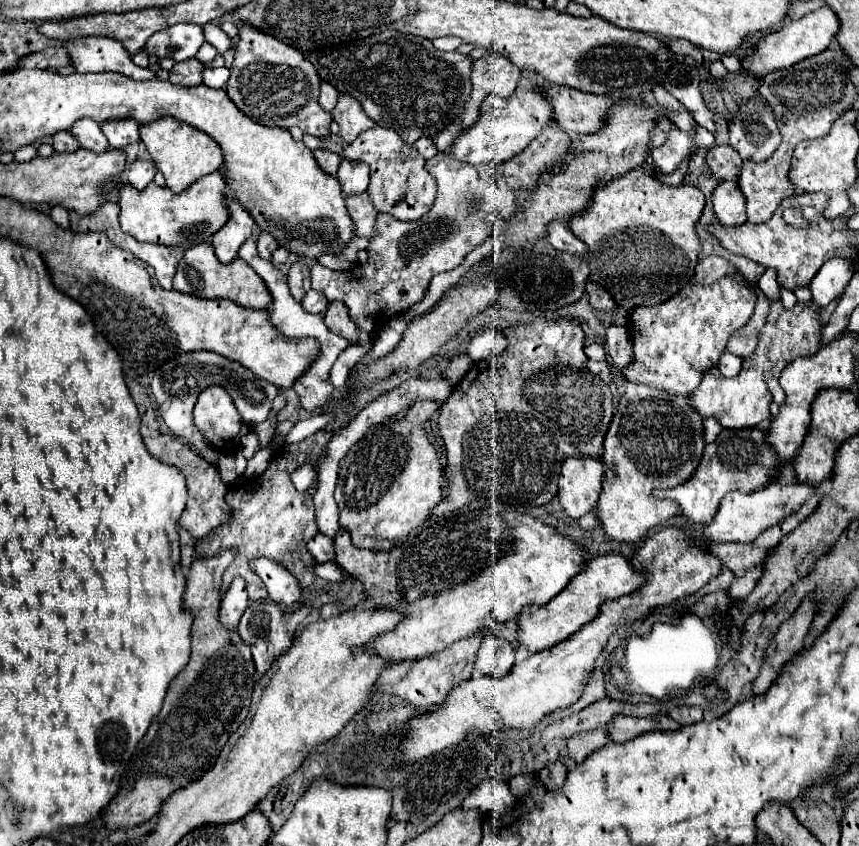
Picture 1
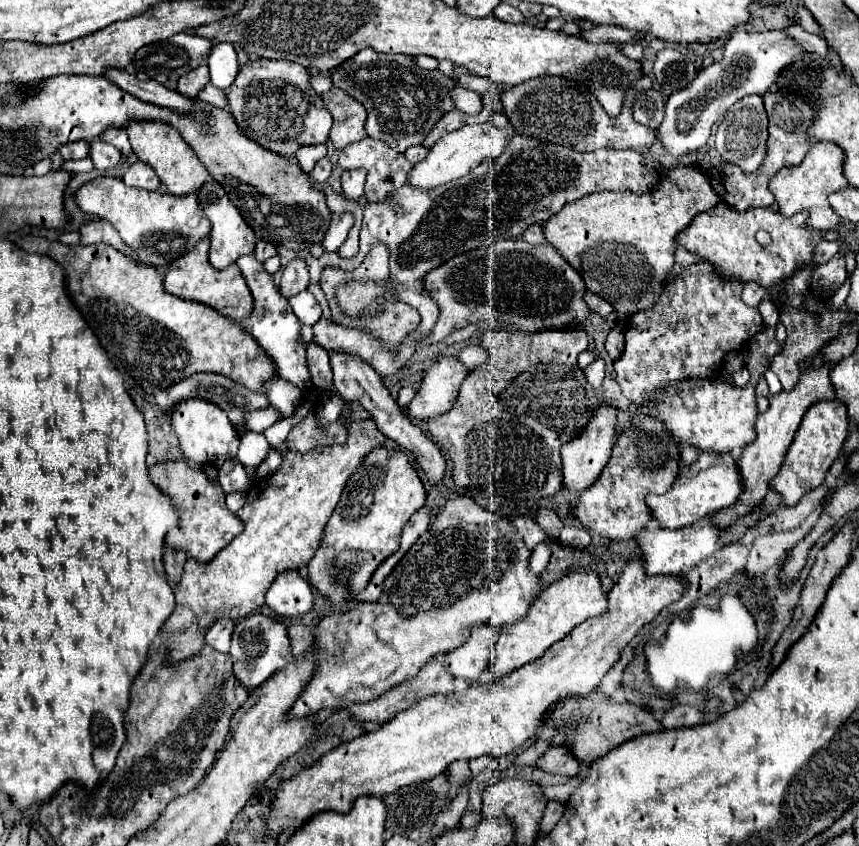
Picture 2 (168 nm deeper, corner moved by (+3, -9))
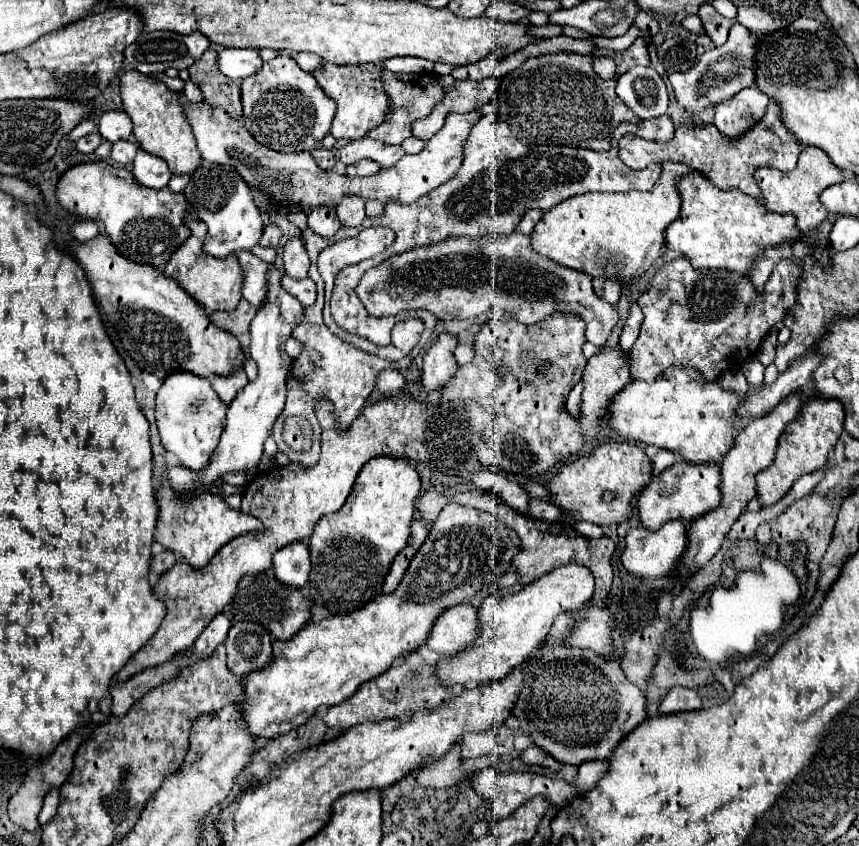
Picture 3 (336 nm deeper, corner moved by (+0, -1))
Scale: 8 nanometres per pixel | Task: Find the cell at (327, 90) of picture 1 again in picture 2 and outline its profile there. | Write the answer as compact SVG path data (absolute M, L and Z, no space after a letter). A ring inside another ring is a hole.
M314 72L314 74L310 74L310 86L312 86L312 90L320 96L320 94L324 94L324 92L330 90L332 80L330 80L328 74L318 74L318 72Z

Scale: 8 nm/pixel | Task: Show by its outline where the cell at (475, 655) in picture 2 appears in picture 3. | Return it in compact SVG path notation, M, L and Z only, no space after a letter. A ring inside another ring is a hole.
M457 604L445 610L427 638L427 646L443 656L455 656L473 644L479 636L477 608L471 604Z

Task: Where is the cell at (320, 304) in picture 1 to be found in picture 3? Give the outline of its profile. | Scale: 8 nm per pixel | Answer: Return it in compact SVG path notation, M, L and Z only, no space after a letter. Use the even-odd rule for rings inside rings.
M283 276L281 286L285 286L285 292L289 292L297 300L301 300L303 308L309 308L309 306L315 304L315 282L311 278L293 280L289 276Z

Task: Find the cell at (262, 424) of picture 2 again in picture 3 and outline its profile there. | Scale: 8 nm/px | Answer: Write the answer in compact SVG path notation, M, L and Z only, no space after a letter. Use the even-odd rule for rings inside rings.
M271 266L269 268L267 302L251 322L249 354L259 366L259 376L253 382L249 382L235 396L233 404L229 404L227 426L221 434L219 446L211 454L211 464L201 472L193 472L187 468L171 468L167 472L167 478L169 478L175 492L179 492L181 496L191 494L193 490L199 488L197 482L211 486L217 478L221 478L225 472L231 472L231 470L255 470L257 472L261 456L263 456L263 442L271 434L271 428L273 428L277 416L283 412L283 406L285 406L285 398L287 398L285 380L289 376L289 364L293 362L293 358L289 358L285 352L285 340L293 332L293 328L301 322L301 316L303 316L303 306L299 304L297 298L289 296L281 288L281 272Z

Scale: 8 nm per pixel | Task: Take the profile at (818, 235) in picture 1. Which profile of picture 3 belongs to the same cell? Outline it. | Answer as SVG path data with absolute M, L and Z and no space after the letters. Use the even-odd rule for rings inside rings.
M685 176L677 188L683 198L681 216L665 230L665 242L667 248L689 258L693 268L725 268L749 276L755 256L765 248L803 236L795 226L793 214L773 214L739 190L719 190L705 176Z

